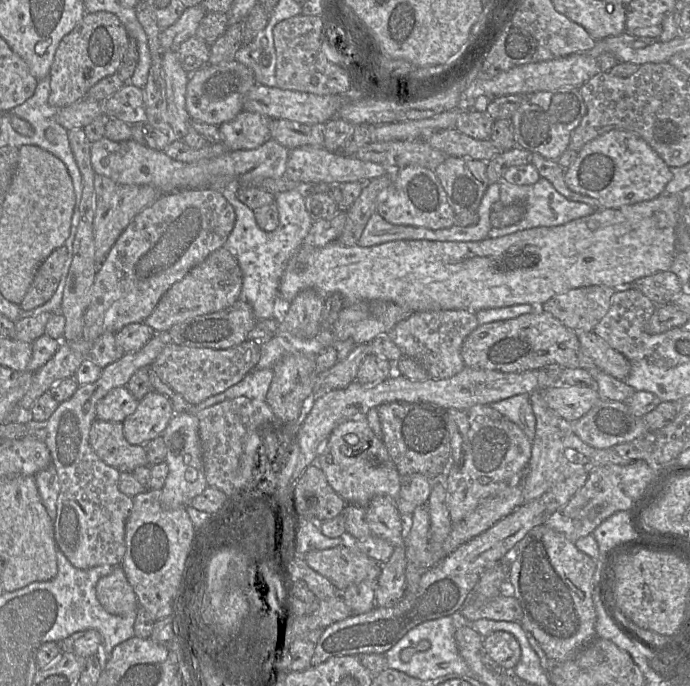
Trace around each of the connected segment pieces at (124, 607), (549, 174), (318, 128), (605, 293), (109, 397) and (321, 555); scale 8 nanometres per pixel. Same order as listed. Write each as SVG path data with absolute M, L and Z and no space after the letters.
M122 565L115 566L111 574L98 581L96 595L102 607L113 615L126 615L140 607Z
M532 153L531 164L536 167L542 178L550 181L554 188L567 199L586 203L594 210L604 208L597 199L570 190L564 179L565 169L556 161L549 160L538 153Z
M271 119L271 138L288 149L301 146L324 147L324 124L303 124L286 119Z
M600 285L574 288L553 296L539 309L552 314L571 330L590 332L607 314L615 291Z
M126 387L114 388L97 403L96 419L122 423L137 406L138 400Z
M344 545L308 551L303 559L339 591L364 580L377 581L381 572L380 563L355 548Z

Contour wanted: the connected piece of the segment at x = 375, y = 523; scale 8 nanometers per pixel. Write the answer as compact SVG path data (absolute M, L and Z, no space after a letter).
M375 496L364 510L373 535L388 541L394 547L405 545L402 515L398 512L393 499Z

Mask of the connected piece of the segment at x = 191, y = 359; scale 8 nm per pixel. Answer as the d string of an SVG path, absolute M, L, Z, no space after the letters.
M245 340L239 345L223 350L171 343L156 357L150 368L175 393L180 394L187 402L197 405L243 380L255 369L259 358L260 343L254 340Z

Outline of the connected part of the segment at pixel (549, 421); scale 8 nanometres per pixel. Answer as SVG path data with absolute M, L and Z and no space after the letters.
M536 390L529 394L533 413L536 418L535 437L531 442L531 457L523 478L523 503L530 502L550 490L566 478L578 473L607 465L628 465L633 460L623 458L611 449L594 448L583 442L573 431L571 423L551 410L544 400L545 390Z

